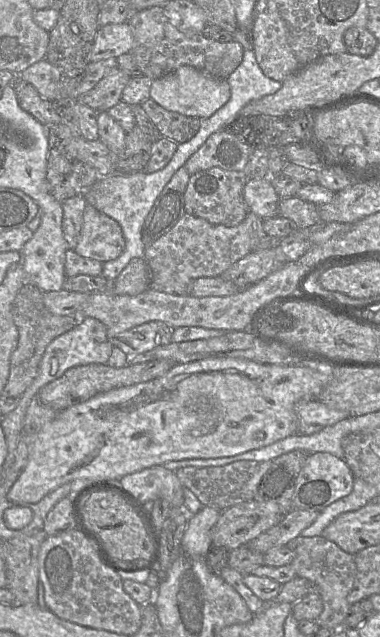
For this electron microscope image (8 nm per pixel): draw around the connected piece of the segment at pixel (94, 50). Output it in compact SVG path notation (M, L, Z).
M128 22L99 27L87 55L87 64L100 60L113 61L122 54L131 52L134 36Z

